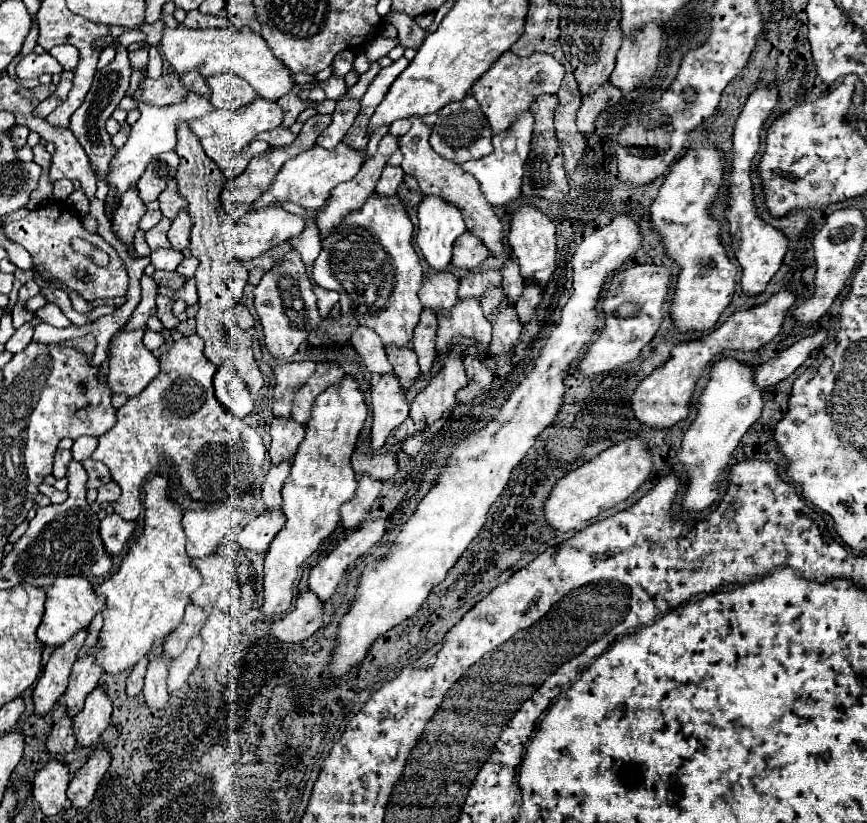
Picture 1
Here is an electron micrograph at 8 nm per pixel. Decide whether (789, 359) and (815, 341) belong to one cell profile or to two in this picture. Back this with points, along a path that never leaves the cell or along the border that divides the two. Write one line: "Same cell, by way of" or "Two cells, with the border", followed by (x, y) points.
Same cell, by way of (801, 349)

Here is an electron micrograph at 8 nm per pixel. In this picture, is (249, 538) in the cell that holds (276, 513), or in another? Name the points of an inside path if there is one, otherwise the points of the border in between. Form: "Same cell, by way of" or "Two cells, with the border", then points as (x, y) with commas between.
Same cell, by way of (269, 526), (252, 534)

